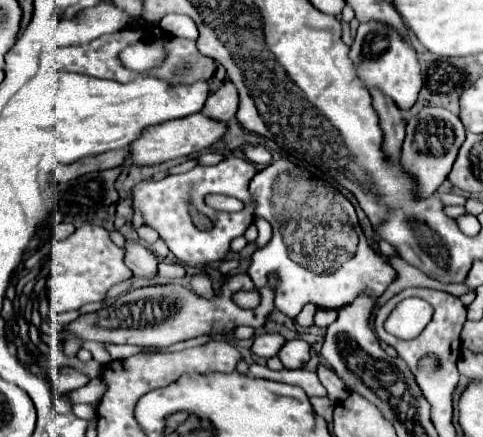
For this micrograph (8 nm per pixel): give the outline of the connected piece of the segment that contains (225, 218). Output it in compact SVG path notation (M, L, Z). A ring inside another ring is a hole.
M228 156L226 160L222 160L220 164L216 166L196 166L194 170L186 172L186 174L170 174L162 180L142 180L138 182L134 188L132 188L132 208L138 210L144 218L144 224L154 228L160 238L166 242L168 250L184 264L188 266L204 266L204 264L212 264L212 262L222 262L226 258L226 254L230 252L230 242L236 238L236 236L242 236L246 232L246 228L254 222L254 202L252 202L252 194L248 192L248 182L254 178L258 170L254 168L252 162L246 162L246 160L240 160L240 158L234 158L234 156ZM208 194L232 194L236 198L240 198L244 202L244 210L240 212L234 212L234 214L228 214L228 212L216 212L212 208L206 206L204 202L204 196ZM188 206L194 206L198 212L206 214L212 222L214 222L214 228L210 232L200 232L194 224L192 224L192 218L190 218L190 212L188 212Z

